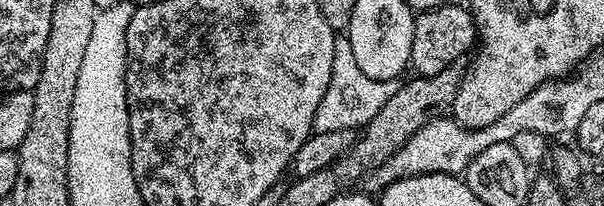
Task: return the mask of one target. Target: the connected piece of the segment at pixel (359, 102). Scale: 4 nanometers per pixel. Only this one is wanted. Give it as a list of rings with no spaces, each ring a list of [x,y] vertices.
[[[336,35],[333,46],[333,74],[329,74],[329,90],[325,90],[325,98],[321,98],[321,106],[317,106],[315,115],[316,132],[329,130],[359,130],[375,117],[377,110],[397,94],[400,81],[378,80],[369,78],[369,74],[361,74],[361,66],[357,66],[357,58],[353,58],[353,46],[346,35]]]

